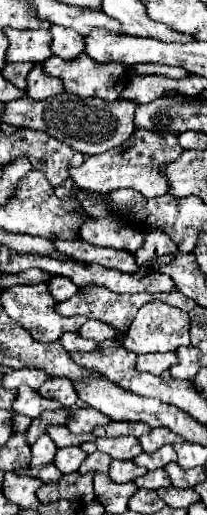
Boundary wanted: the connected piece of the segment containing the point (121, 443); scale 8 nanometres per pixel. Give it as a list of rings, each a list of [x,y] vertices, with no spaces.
[[[115,437],[115,439],[95,439],[89,443],[83,443],[81,449],[85,453],[93,451],[103,451],[113,459],[135,459],[137,455],[143,453],[139,447],[139,439],[135,437]]]

